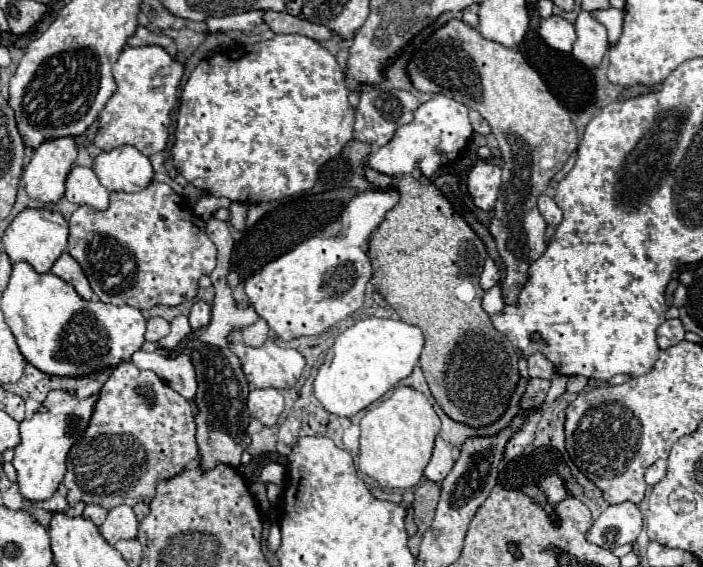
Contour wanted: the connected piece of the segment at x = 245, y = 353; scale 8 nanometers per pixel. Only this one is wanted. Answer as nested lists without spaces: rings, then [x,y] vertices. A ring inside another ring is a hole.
[[[266,340],[260,348],[250,348],[242,342],[232,342],[230,350],[240,358],[246,378],[256,388],[290,388],[304,370],[300,352],[280,348]]]

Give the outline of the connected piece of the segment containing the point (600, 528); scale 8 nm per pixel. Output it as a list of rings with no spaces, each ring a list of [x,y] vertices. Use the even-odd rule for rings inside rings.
[[[622,502],[608,506],[598,520],[594,520],[592,528],[586,532],[586,540],[606,550],[614,550],[622,544],[632,544],[640,530],[642,514],[638,506],[632,502]]]

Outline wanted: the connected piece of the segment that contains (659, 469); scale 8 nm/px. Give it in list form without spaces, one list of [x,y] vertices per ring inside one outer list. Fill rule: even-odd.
[[[656,460],[648,470],[646,470],[646,484],[654,486],[666,476],[666,460]]]

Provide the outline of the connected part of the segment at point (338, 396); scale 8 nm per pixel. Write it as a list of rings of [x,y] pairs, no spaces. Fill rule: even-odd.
[[[364,318],[334,338],[314,378],[314,396],[336,416],[354,416],[382,398],[418,364],[424,338],[418,326],[392,318]]]

